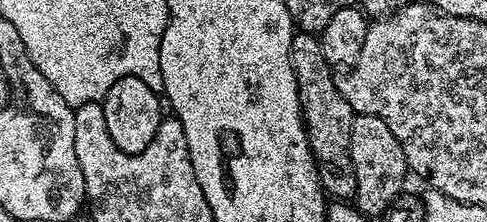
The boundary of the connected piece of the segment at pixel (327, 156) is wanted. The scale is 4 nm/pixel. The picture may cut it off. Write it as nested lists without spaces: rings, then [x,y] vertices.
[[[296,32],[291,41],[291,62],[299,88],[299,105],[303,108],[303,122],[307,128],[309,147],[313,151],[313,159],[319,172],[319,181],[332,198],[354,198],[357,179],[353,171],[349,131],[355,114],[351,112],[349,103],[345,103],[341,95],[336,74],[331,74],[334,73],[333,67],[325,59],[316,34]]]

